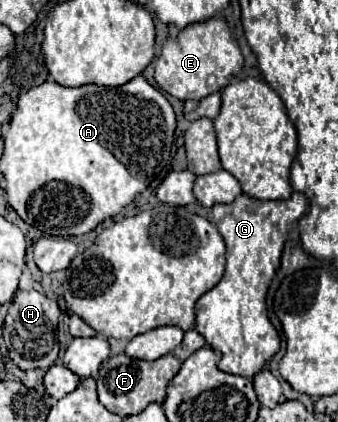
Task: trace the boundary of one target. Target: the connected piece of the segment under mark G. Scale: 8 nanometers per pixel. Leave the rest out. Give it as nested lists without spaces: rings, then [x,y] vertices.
[[[242,193],[232,203],[210,209],[208,217],[212,217],[212,223],[226,243],[226,271],[220,283],[198,299],[196,325],[184,333],[184,341],[174,349],[180,361],[208,343],[220,353],[218,367],[222,371],[254,377],[280,349],[280,335],[268,319],[266,293],[280,265],[288,231],[292,223],[304,215],[306,207],[308,199],[304,193],[292,193],[290,199],[284,201],[262,201]]]

